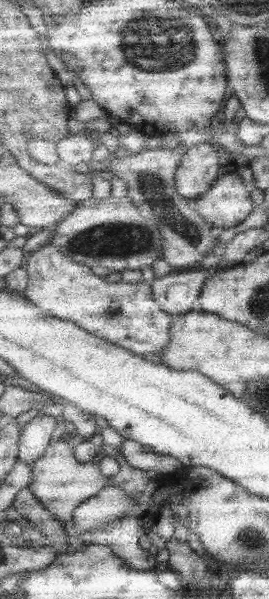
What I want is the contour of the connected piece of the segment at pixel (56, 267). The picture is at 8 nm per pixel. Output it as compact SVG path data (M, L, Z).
M49 242L28 256L25 267L30 272L30 286L25 293L38 307L64 321L76 321L98 337L161 363L161 352L170 341L170 326L175 317L161 308L150 283L110 283Z

